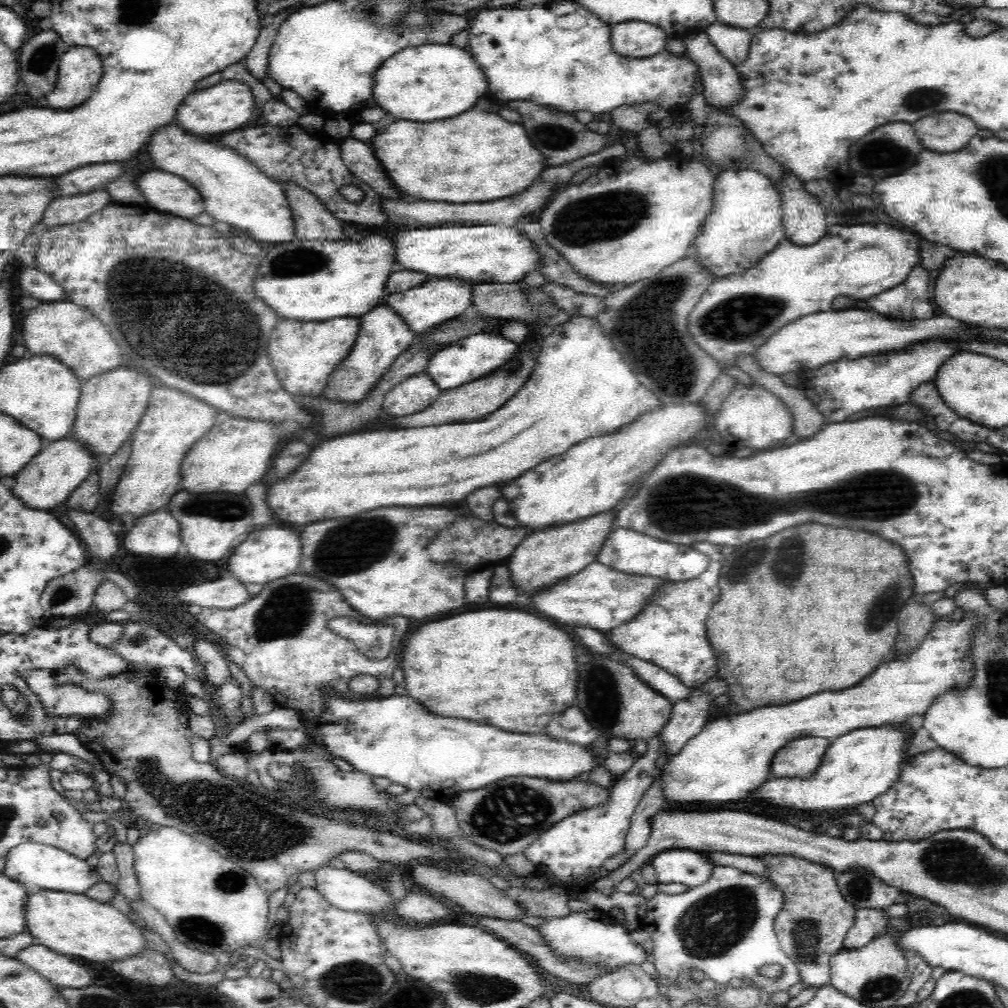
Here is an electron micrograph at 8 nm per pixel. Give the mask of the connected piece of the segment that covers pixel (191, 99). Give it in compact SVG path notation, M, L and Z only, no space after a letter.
M221 79L218 84L204 88L199 86L192 91L178 107L174 122L187 133L210 136L216 132L239 130L256 114L252 89L239 80Z

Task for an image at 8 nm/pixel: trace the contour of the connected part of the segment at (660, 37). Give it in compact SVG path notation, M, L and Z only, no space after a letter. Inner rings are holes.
M631 21L611 25L611 49L629 58L645 58L665 51L667 36L659 26Z

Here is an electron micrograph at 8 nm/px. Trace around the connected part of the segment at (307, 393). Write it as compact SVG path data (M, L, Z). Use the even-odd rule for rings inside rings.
M359 317L308 322L280 320L267 349L276 376L286 392L295 398L322 396L331 371L350 354L358 338L360 322Z

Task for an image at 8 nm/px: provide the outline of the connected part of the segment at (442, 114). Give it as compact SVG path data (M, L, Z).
M422 44L406 48L386 59L375 71L374 98L380 108L398 120L432 122L458 116L470 110L488 92L486 76L472 58L470 50L449 44Z

